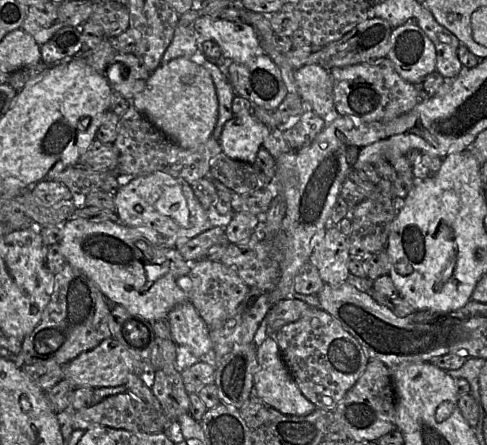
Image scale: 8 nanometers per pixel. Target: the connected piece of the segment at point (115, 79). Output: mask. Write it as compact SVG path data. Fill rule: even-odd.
M116 52L113 64L106 68L103 75L113 90L131 101L144 89L150 72L133 53Z

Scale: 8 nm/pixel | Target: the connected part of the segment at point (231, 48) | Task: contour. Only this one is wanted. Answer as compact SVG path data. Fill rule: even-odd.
M201 16L193 22L192 27L200 36L215 41L226 60L245 64L262 52L258 33L248 23Z

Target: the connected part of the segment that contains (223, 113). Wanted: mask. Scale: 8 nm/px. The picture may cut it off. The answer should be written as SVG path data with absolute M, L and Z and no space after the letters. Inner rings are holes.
M197 50L191 59L203 66L210 73L214 82L218 98L218 113L212 137L219 141L224 124L234 116L232 100L236 94L222 70L211 60L205 58L202 51Z

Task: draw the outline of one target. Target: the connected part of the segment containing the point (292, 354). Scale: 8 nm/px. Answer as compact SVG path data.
M311 307L295 322L283 326L275 333L282 359L303 395L317 408L334 410L347 391L353 387L366 369L370 359L358 340L341 323L320 307Z

